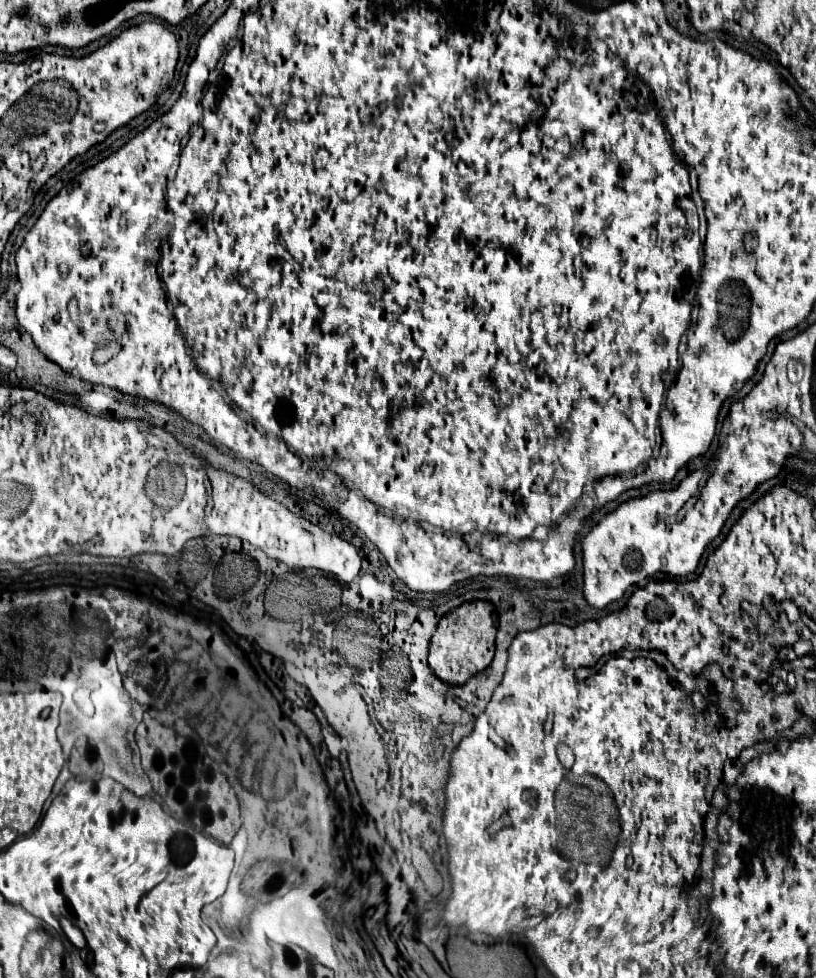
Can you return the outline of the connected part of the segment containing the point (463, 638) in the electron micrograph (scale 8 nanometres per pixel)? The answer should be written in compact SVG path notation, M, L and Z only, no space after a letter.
M491 601L463 603L457 609L449 611L439 621L431 641L429 667L443 683L461 685L469 677L481 673L493 661L495 635L497 635L497 609L493 607L493 603Z

